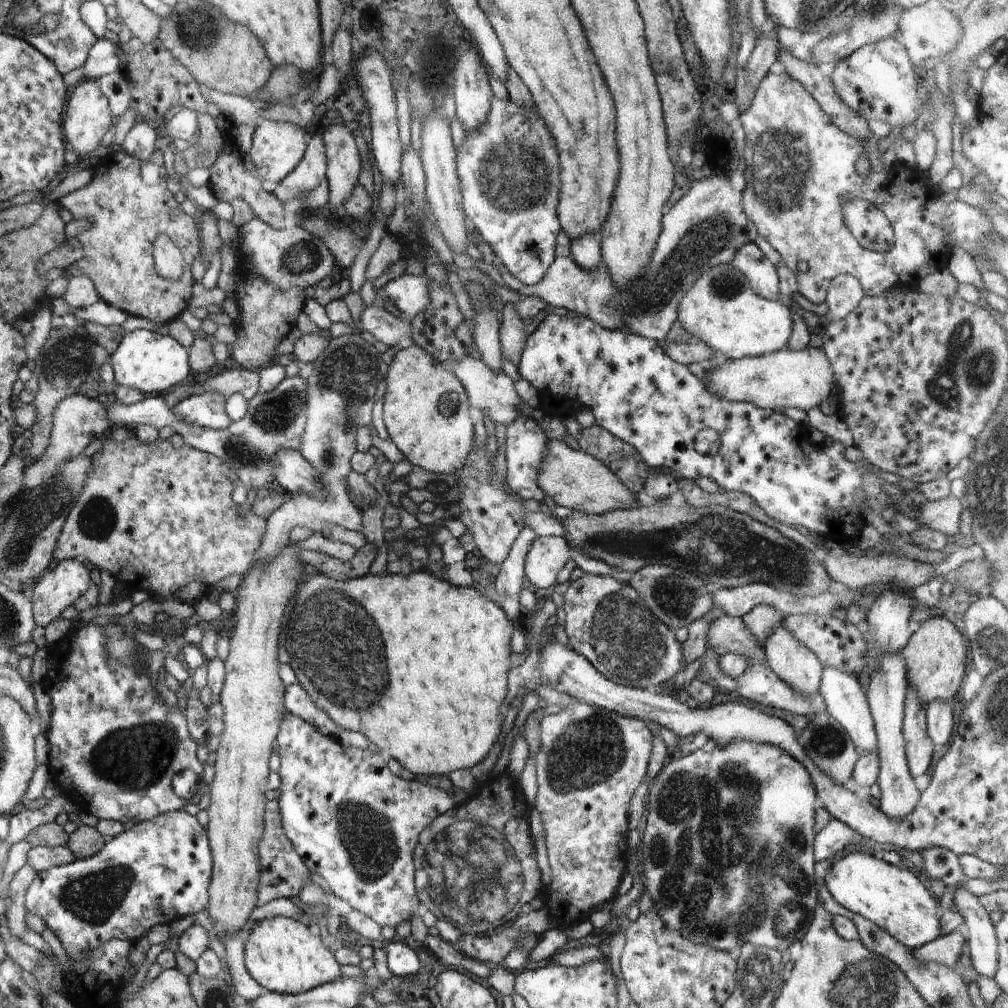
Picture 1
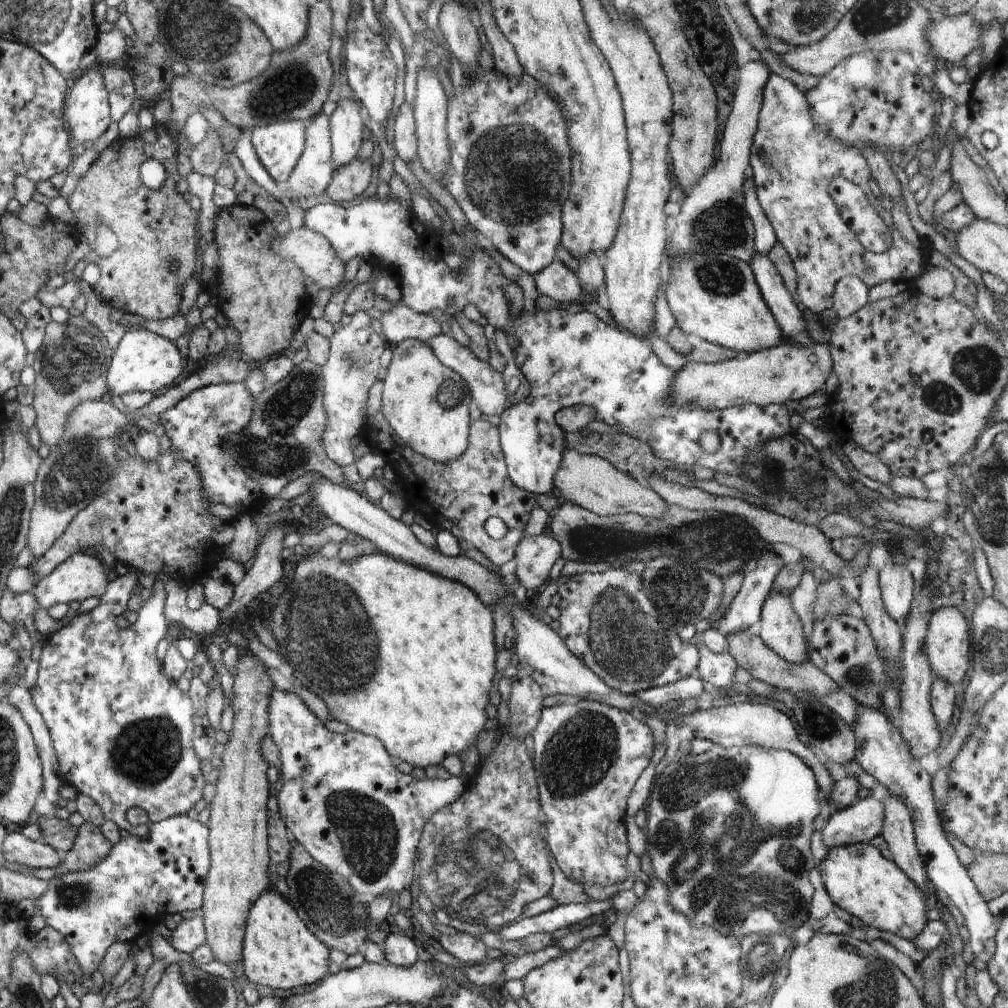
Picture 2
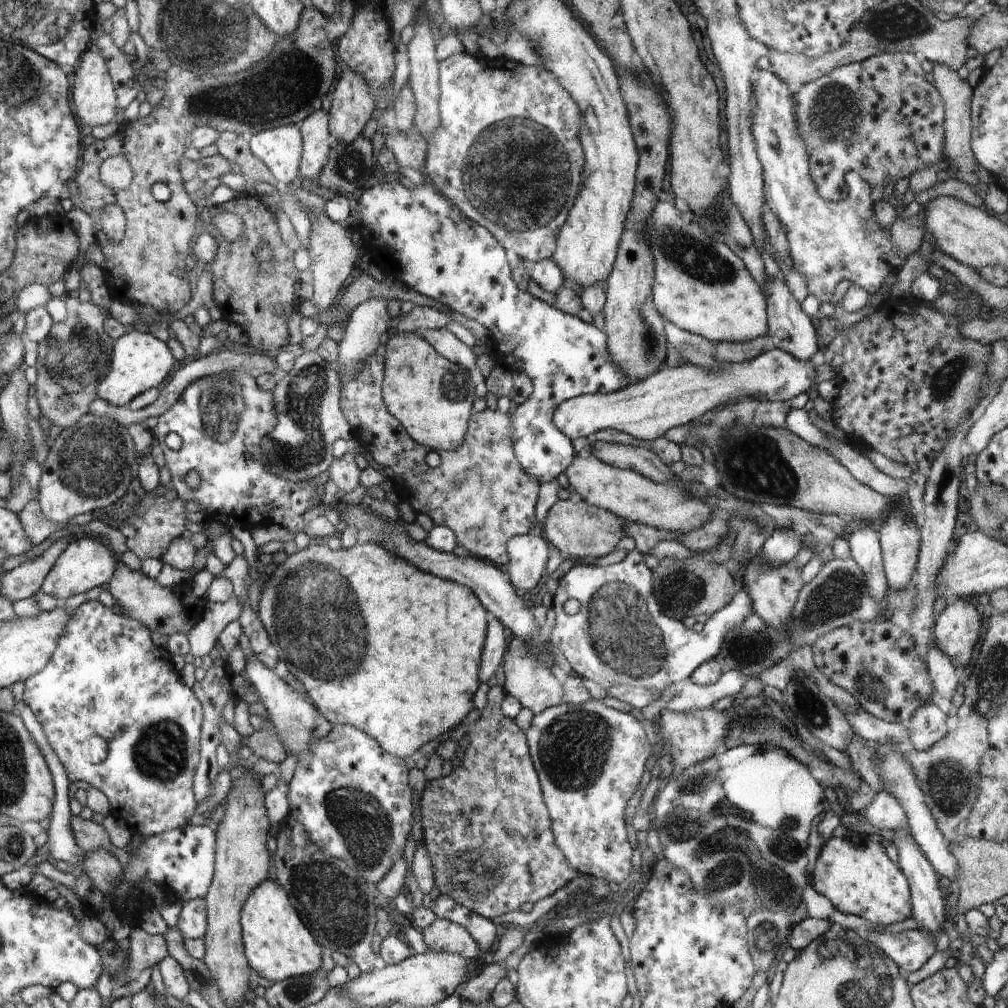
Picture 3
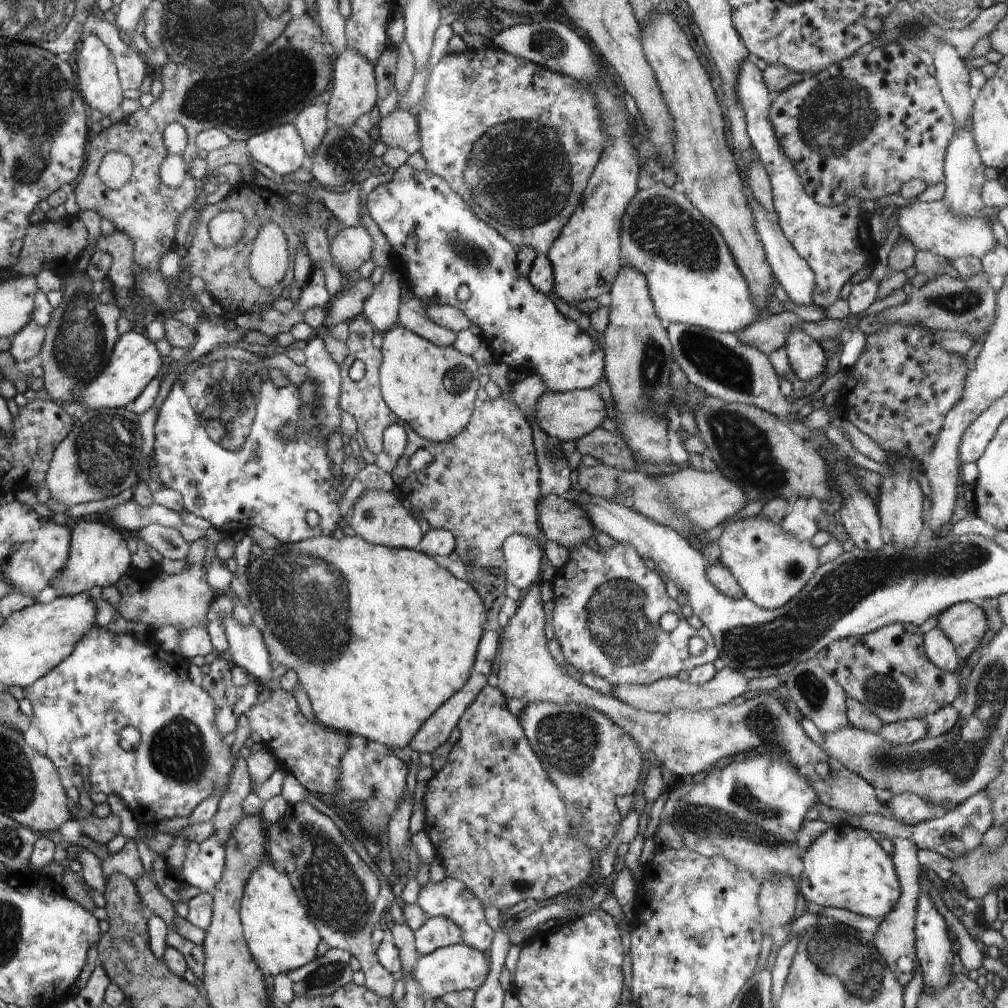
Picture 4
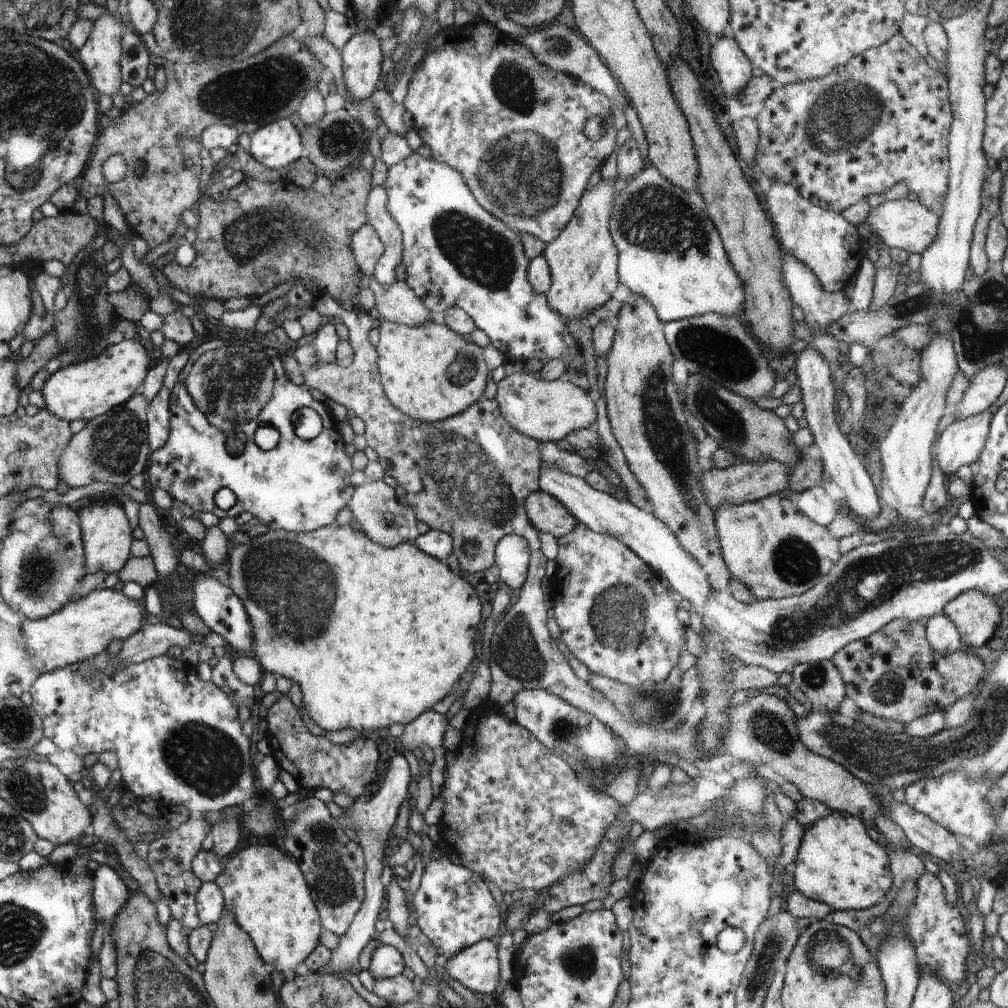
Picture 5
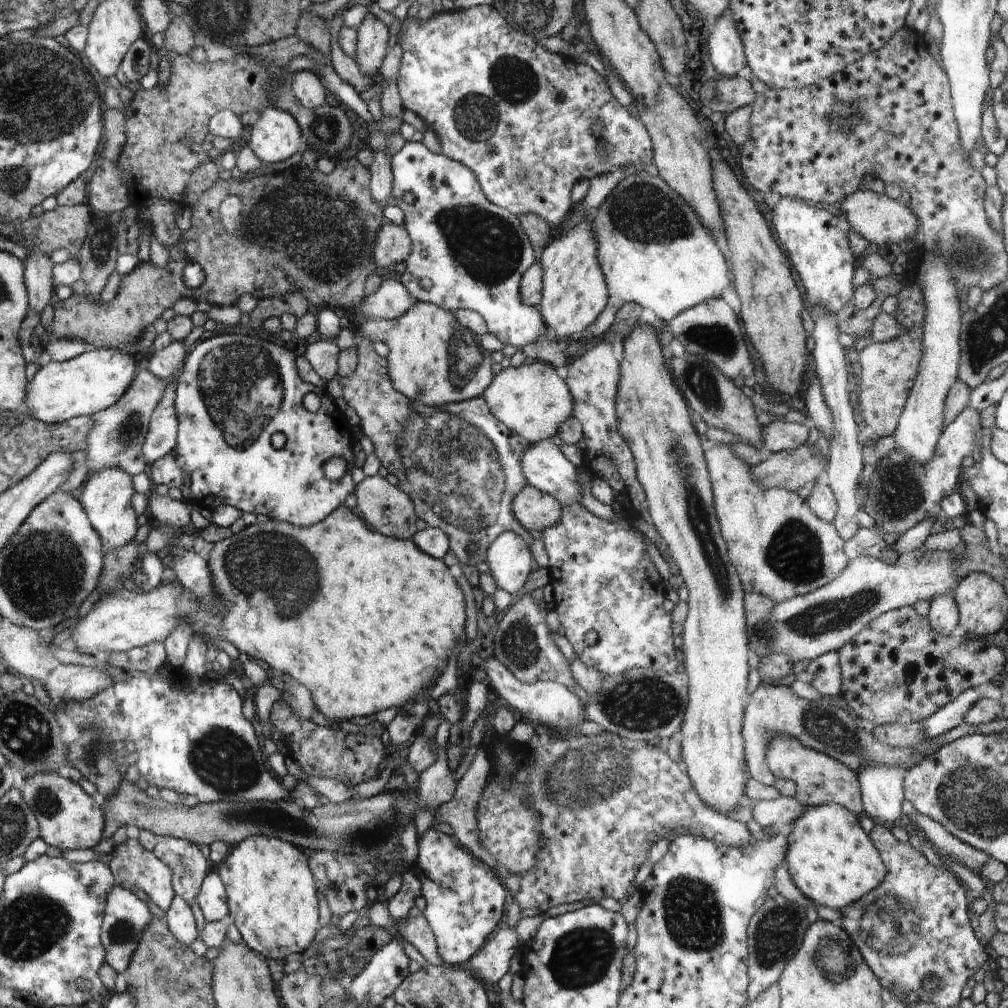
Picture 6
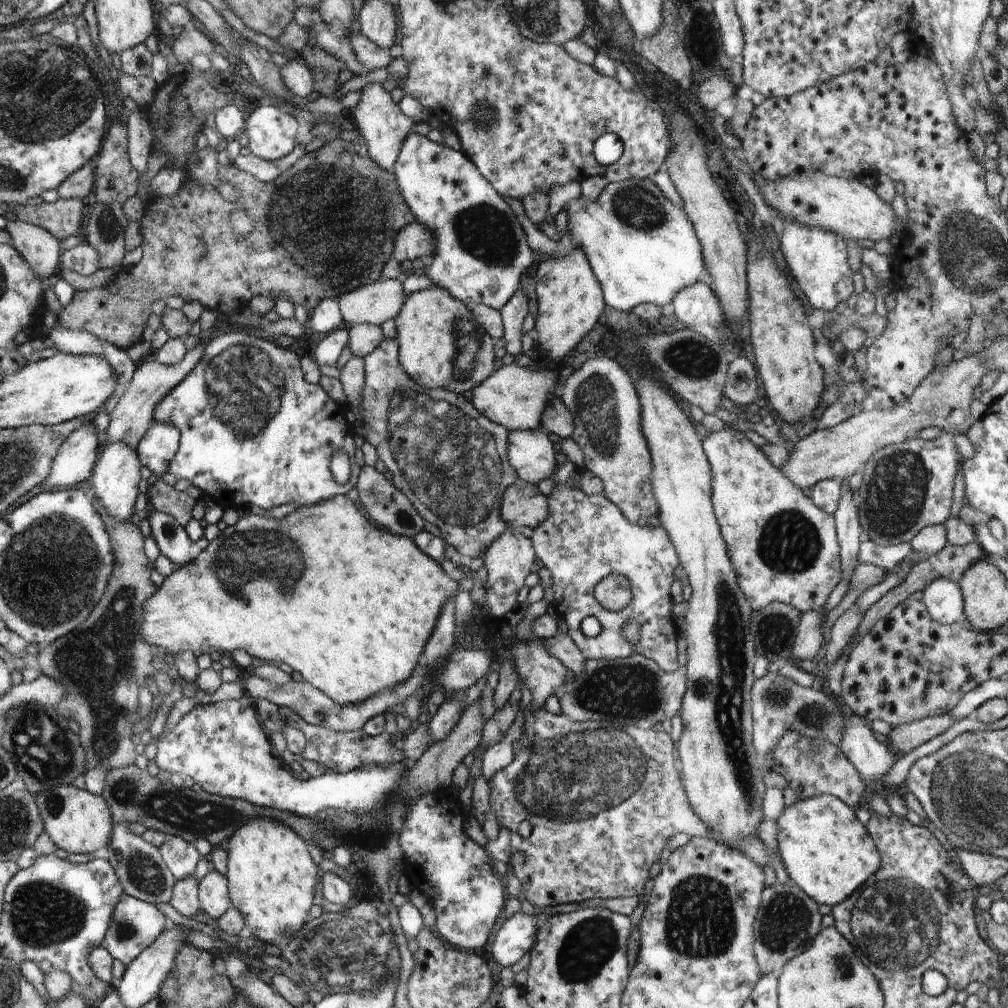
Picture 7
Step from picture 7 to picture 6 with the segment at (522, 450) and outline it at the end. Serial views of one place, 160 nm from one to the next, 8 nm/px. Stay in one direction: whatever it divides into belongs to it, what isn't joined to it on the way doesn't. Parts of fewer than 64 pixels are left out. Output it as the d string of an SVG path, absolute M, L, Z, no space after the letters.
M550 440L530 444L523 457L526 480L539 492L554 496L561 506L581 504L584 489L575 466Z

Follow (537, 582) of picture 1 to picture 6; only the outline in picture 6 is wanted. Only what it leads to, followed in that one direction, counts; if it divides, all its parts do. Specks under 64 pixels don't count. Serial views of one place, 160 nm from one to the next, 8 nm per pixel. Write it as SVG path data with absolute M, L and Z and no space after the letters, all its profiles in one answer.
M506 532L489 548L486 564L498 589L512 594L524 590L533 567L530 545L514 532Z

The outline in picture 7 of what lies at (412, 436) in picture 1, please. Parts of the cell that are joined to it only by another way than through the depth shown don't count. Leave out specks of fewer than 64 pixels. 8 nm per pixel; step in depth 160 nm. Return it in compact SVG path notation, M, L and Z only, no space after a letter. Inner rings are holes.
M440 286L407 296L395 324L401 366L422 388L442 388L468 396L494 370L496 348L492 348L490 336L474 321L469 305L456 300ZM356 324L348 328L349 344L353 356L369 356L381 347L382 342L387 340L386 328L375 327L374 324Z

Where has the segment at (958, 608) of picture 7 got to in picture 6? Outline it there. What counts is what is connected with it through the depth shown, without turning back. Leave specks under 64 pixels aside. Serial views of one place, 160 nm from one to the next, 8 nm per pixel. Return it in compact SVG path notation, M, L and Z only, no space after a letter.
M950 594L934 596L927 619L934 632L942 636L950 636L959 624L959 611L953 596Z

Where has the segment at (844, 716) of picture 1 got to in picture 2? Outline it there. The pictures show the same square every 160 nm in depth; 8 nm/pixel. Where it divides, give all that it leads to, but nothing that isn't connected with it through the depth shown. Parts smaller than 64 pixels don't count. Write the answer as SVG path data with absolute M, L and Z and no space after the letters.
M858 704L857 709L858 719L852 726L856 739L854 753L856 760L868 774L872 774L875 780L886 788L888 795L897 797L910 811L916 846L930 882L938 891L946 892L950 900L959 907L960 912L966 918L965 940L969 942L974 956L987 963L995 953L997 925L988 909L987 902L976 890L967 868L960 862L956 851L949 843L936 810L930 775L909 751L908 745L896 725L893 725L876 709Z

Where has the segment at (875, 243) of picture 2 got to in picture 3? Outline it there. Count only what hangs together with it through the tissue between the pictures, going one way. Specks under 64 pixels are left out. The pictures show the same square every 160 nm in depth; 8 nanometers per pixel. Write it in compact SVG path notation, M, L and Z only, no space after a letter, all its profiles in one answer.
M887 52L886 54L878 54L871 56L868 60L862 62L850 63L832 69L829 73L822 75L816 80L807 82L797 92L793 93L793 115L795 118L796 129L798 129L803 142L806 145L809 156L809 175L815 184L817 193L825 201L839 201L848 196L849 188L847 186L847 177L849 173L858 174L872 188L878 185L884 187L888 185L890 180L900 180L900 178L909 178L909 176L922 167L936 167L939 172L946 170L945 160L945 106L936 87L926 79L926 72L922 69L921 58L918 55L907 52Z

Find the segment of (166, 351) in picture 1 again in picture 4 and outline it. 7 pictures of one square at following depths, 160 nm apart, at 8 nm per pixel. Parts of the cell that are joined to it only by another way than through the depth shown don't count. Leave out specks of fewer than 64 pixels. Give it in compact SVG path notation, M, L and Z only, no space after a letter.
M130 330L118 337L107 367L79 390L75 402L82 404L88 411L128 407L130 403L136 402L141 392L158 376L160 366L162 366L162 356L156 345L152 344L146 336Z

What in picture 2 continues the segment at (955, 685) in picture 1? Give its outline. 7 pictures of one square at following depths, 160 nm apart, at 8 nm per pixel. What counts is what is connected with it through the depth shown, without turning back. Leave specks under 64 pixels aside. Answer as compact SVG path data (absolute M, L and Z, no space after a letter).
M940 607L931 614L925 638L925 653L931 670L939 679L947 683L960 684L968 674L970 666L970 625L964 615L954 607Z

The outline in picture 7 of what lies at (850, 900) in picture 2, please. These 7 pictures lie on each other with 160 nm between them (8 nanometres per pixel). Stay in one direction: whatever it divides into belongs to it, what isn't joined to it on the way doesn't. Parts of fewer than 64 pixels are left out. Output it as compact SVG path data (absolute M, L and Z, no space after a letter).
M812 796L785 808L776 821L778 850L786 873L818 905L837 906L866 883L881 866L881 857L866 828L858 821L856 810L832 796Z

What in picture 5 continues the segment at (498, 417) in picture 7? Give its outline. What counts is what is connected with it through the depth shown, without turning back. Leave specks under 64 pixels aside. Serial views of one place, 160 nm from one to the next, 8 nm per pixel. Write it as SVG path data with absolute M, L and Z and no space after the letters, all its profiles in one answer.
M527 370L520 373L506 376L504 380L498 382L498 394L495 400L498 402L505 420L509 422L518 432L536 440L538 443L556 444L559 440L566 439L566 436L580 429L590 428L597 420L595 397L579 386L574 386L571 382L564 380L542 380L538 373L530 374Z

